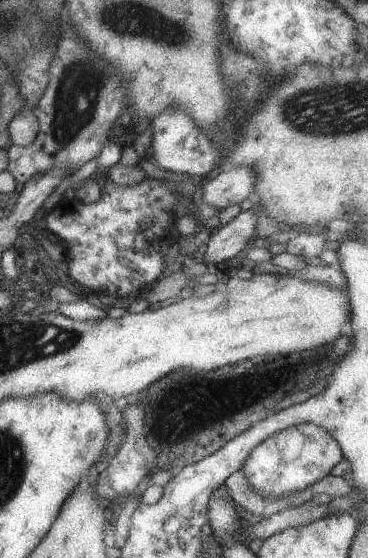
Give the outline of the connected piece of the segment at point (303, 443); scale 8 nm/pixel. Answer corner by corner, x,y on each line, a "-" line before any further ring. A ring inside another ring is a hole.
301,423
271,434
252,448
240,475
245,474
249,486
253,486
259,496
279,498
301,492
325,478
343,457
339,443
328,430
313,423

